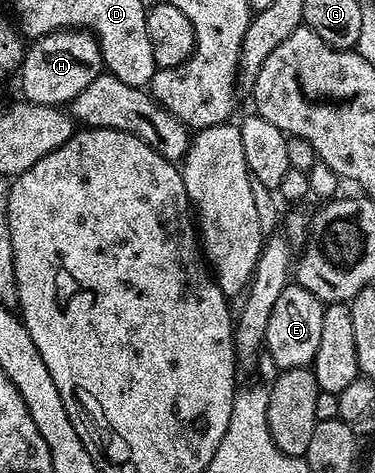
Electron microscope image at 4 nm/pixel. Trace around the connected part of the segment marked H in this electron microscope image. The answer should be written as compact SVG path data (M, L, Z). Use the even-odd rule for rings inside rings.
M59 29L45 37L35 38L24 50L24 60L20 63L18 78L23 100L31 105L67 106L100 73L105 72L104 60L95 37L83 29Z

